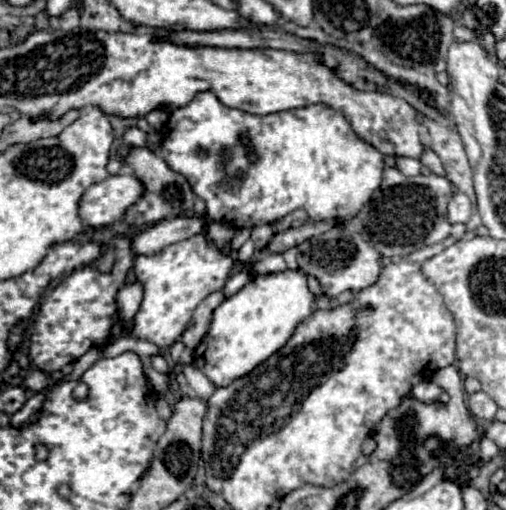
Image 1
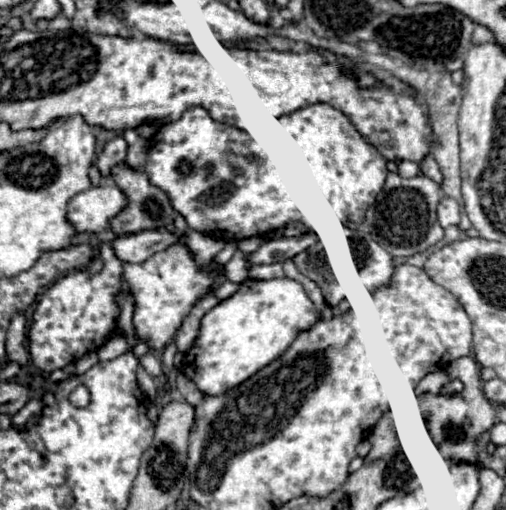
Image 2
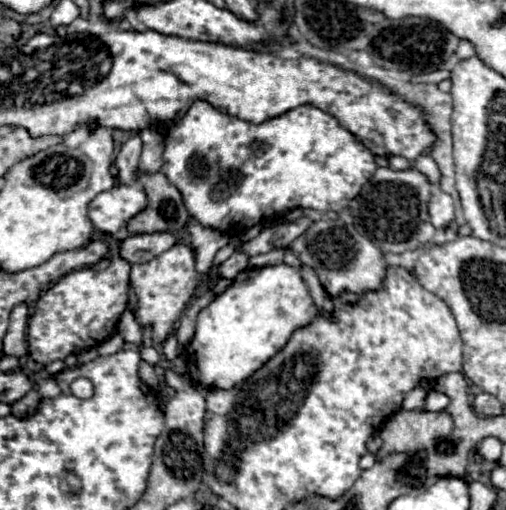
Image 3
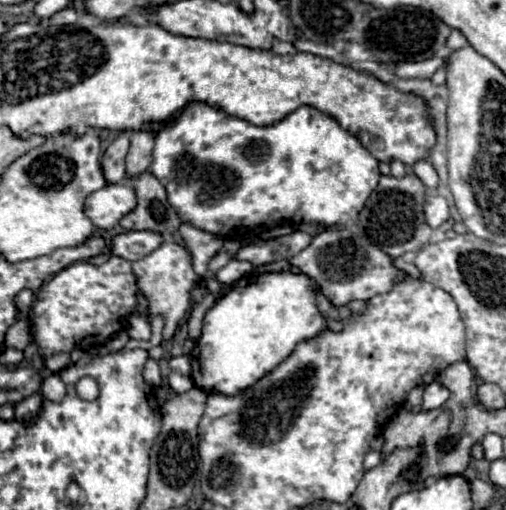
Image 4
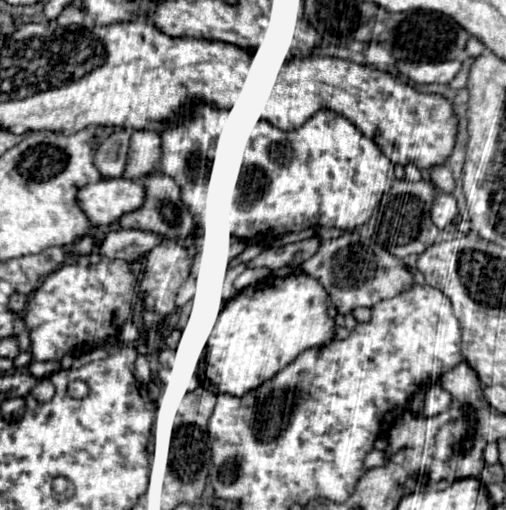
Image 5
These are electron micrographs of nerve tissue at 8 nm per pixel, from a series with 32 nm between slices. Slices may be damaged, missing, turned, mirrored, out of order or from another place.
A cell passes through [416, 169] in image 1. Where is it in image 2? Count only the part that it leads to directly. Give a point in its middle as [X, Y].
[406, 169]

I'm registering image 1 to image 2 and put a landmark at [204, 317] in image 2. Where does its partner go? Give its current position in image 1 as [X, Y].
[211, 311]

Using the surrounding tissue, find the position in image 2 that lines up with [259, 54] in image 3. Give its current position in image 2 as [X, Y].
[269, 50]

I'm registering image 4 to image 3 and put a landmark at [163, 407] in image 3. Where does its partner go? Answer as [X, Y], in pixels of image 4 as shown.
[163, 411]

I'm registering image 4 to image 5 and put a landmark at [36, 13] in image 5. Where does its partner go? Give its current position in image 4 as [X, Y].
[27, 13]

